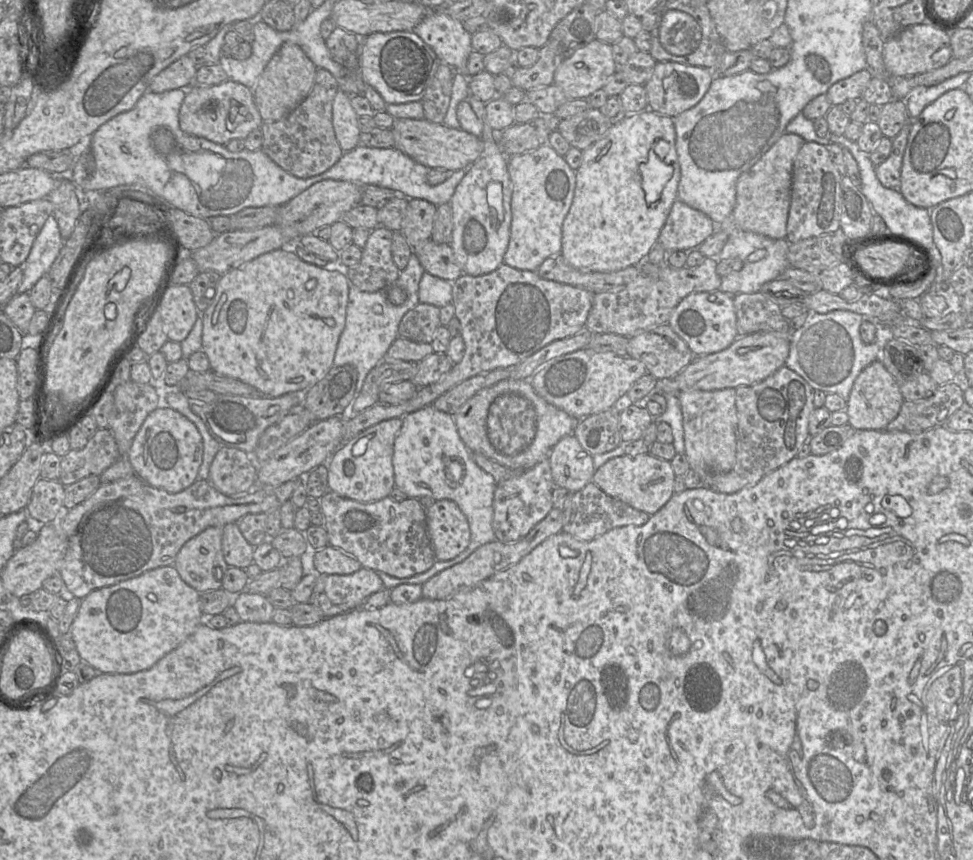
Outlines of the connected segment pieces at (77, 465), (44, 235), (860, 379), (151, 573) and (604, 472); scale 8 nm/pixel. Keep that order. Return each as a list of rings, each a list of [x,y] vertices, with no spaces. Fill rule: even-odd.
[[[98,429],[83,449],[71,449],[61,458],[59,481],[64,486],[69,486],[90,475],[100,476],[120,457],[110,429]]]
[[[50,215],[35,238],[29,255],[22,265],[23,278],[17,288],[17,294],[29,293],[39,279],[48,274],[63,247],[63,242],[57,220]]]
[[[876,360],[863,369],[854,381],[847,399],[848,424],[855,430],[885,430],[898,415],[903,402],[898,383],[882,362]]]
[[[172,566],[149,570],[137,577],[92,591],[81,600],[70,635],[83,662],[101,674],[133,674],[148,670],[176,649],[205,621],[201,593],[189,586]]]
[[[647,453],[638,456],[624,455],[607,461],[595,471],[592,482],[610,497],[651,516],[674,494],[674,479],[675,474],[670,461]]]

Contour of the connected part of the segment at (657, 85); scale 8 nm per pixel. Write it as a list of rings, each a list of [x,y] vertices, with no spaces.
[[[656,62],[651,77],[644,84],[648,108],[658,114],[674,118],[695,106],[708,91],[714,72],[704,67],[678,62]]]

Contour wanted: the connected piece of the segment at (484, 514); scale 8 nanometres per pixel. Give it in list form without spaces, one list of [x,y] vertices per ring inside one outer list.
[[[428,405],[405,415],[402,421],[402,427],[394,442],[395,487],[405,492],[409,498],[430,497],[434,500],[454,501],[468,520],[470,543],[455,558],[436,560],[430,569],[411,577],[397,578],[375,571],[387,589],[401,584],[423,585],[442,570],[464,561],[480,546],[496,540],[493,530],[493,500],[497,483],[493,476],[474,461],[473,453],[460,438],[453,416]]]

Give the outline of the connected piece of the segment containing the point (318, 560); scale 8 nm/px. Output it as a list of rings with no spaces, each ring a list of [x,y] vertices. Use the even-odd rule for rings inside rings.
[[[331,545],[317,550],[314,553],[313,561],[316,572],[319,574],[346,575],[354,573],[362,567],[355,557]]]

